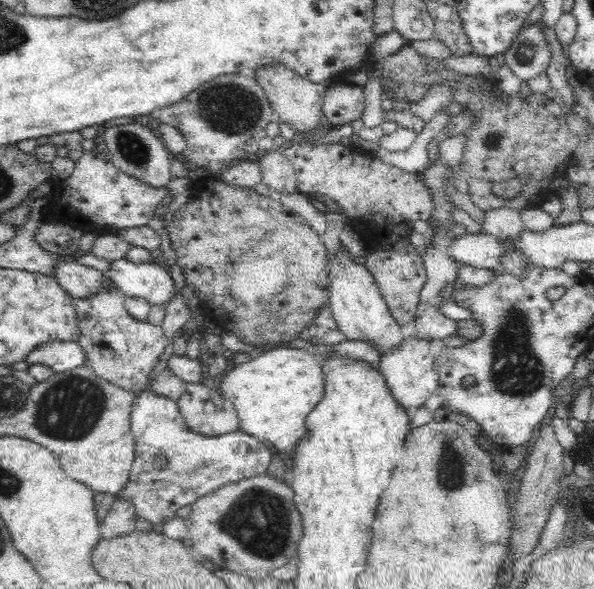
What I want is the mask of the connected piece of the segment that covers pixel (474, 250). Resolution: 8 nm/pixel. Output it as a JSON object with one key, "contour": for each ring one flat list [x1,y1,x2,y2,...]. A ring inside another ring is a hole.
{"contour":[[464,234,451,243,449,253,458,263,483,269,498,269,499,259,506,252,506,245,491,235]]}

